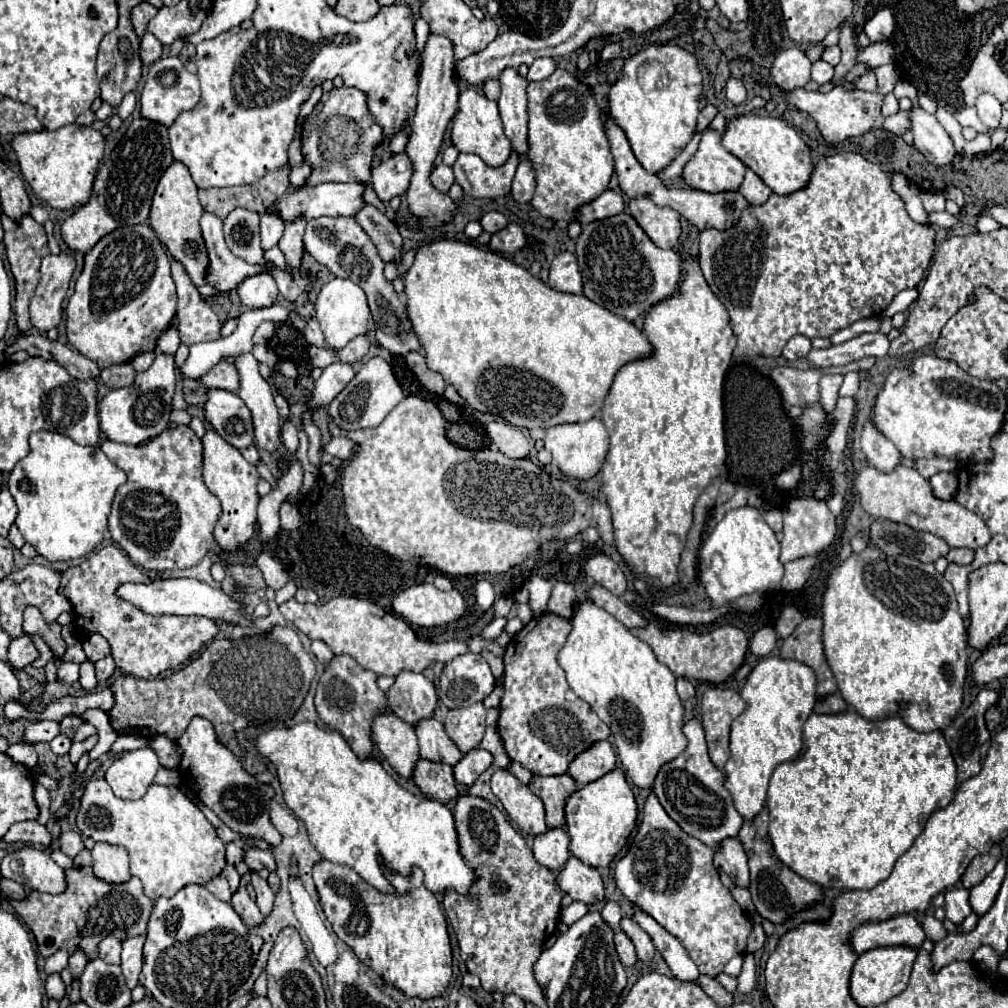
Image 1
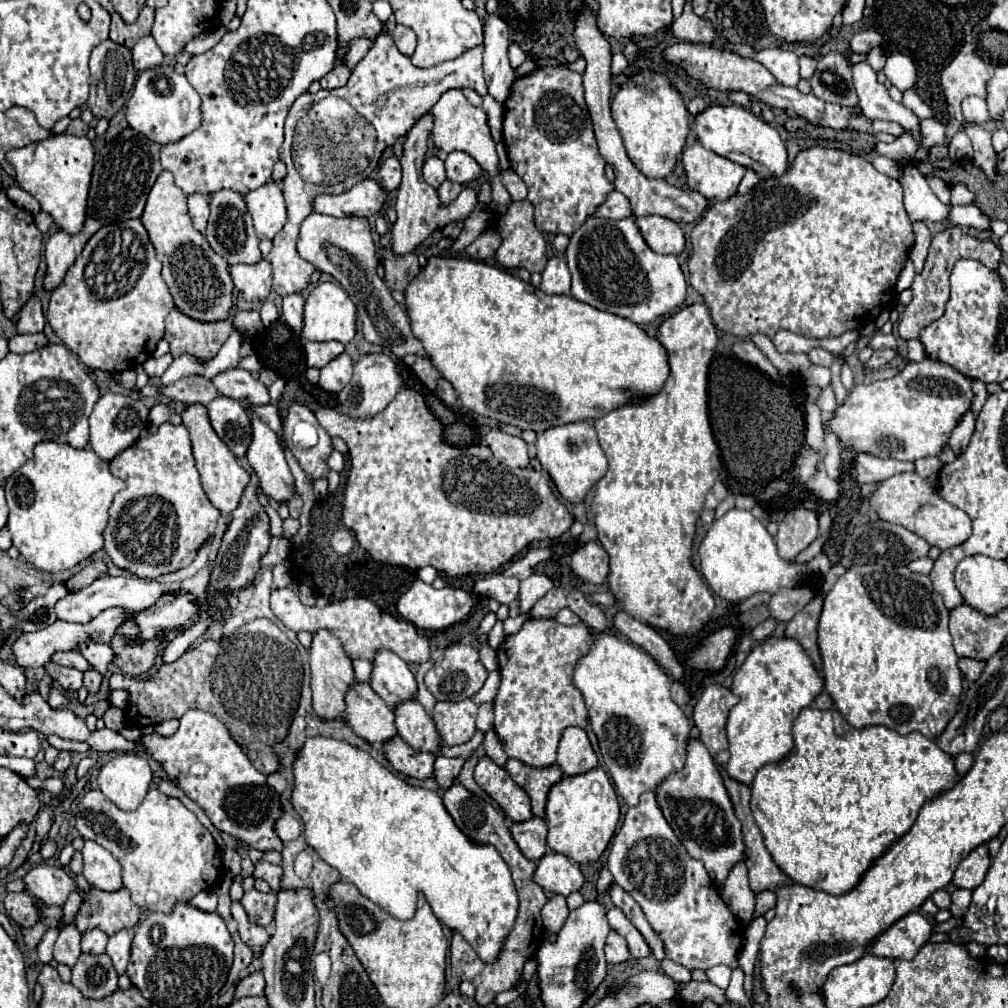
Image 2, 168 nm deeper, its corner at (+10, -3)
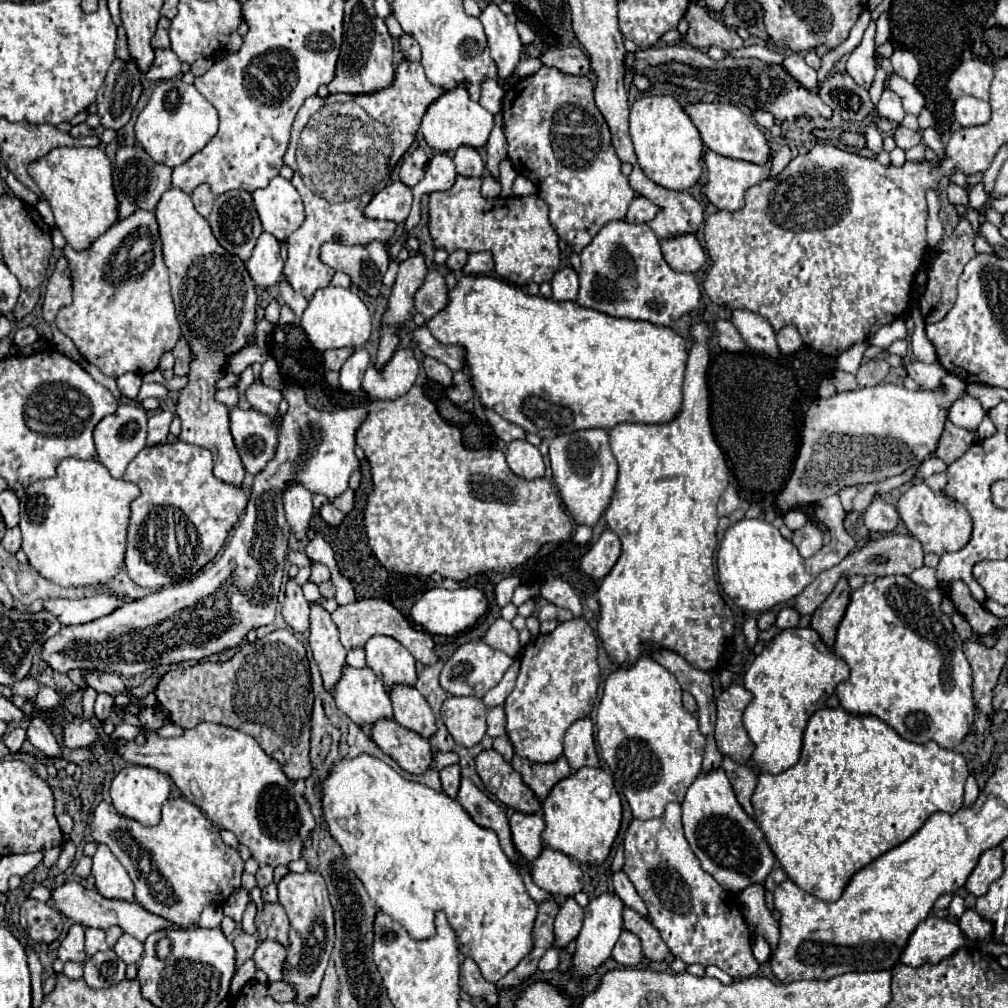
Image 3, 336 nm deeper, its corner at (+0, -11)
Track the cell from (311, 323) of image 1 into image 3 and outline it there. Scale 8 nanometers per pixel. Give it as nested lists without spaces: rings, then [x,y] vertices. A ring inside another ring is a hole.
[[[281,275],[279,289],[281,289],[281,297],[283,297],[283,301],[297,313],[297,321],[299,321],[299,317],[303,315],[303,311],[305,311],[305,307],[307,307],[307,299],[303,299],[303,295],[299,295],[299,293],[287,283],[285,275]]]

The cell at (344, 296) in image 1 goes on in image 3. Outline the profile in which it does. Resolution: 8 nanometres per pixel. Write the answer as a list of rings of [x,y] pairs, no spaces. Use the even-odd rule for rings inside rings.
[[[327,285],[315,291],[305,313],[301,315],[301,327],[317,351],[329,351],[339,347],[361,347],[371,335],[371,313],[367,305],[349,289]]]

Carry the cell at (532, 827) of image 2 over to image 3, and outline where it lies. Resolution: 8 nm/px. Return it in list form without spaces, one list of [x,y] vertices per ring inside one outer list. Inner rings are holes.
[[[513,811],[509,815],[509,827],[511,827],[511,839],[521,857],[527,861],[533,861],[539,857],[543,841],[541,841],[541,831],[545,829],[545,821],[541,813],[519,813]]]

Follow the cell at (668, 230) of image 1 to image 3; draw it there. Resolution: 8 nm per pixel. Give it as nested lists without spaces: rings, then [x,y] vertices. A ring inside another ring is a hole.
[[[681,235],[661,241],[663,255],[671,269],[683,273],[697,273],[705,265],[705,251],[695,235]]]

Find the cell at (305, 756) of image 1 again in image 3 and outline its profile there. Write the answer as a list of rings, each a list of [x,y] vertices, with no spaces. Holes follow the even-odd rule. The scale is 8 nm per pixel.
[[[359,755],[355,759],[341,759],[337,765],[333,765],[329,777],[323,781],[323,815],[325,821],[329,825],[331,835],[337,839],[337,843],[341,845],[351,871],[363,881],[369,897],[375,901],[375,905],[387,913],[391,919],[395,919],[397,923],[401,923],[405,927],[405,931],[411,935],[411,939],[429,939],[431,935],[435,935],[435,913],[437,911],[445,911],[449,925],[455,929],[457,933],[457,947],[465,957],[471,957],[483,977],[491,983],[497,983],[497,979],[503,979],[511,969],[515,969],[519,965],[519,961],[531,951],[533,947],[533,923],[537,917],[537,903],[529,897],[525,885],[523,885],[523,877],[519,867],[515,867],[507,855],[503,853],[499,839],[495,835],[495,831],[487,829],[487,827],[479,827],[469,815],[467,811],[451,797],[447,797],[445,793],[437,793],[427,785],[421,785],[417,781],[409,781],[405,777],[401,777],[395,769],[391,769],[387,763],[371,757],[371,755]]]

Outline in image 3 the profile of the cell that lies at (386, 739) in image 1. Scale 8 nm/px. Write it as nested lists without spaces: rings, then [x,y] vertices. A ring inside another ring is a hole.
[[[345,665],[343,667],[343,675],[341,675],[339,683],[331,689],[331,693],[335,697],[335,703],[337,703],[339,711],[343,711],[347,717],[351,717],[359,727],[363,723],[373,725],[377,719],[383,719],[383,717],[391,717],[393,715],[389,693],[385,691],[383,681],[369,667],[355,669],[355,667]]]

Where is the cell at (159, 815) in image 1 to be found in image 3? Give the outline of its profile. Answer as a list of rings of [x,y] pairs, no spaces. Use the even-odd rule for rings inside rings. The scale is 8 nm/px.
[[[169,799],[163,805],[163,817],[161,823],[155,827],[145,827],[137,823],[135,819],[123,817],[115,811],[115,807],[107,801],[101,801],[97,809],[93,811],[93,823],[91,823],[91,835],[97,843],[103,843],[111,849],[111,853],[119,859],[119,863],[127,869],[131,881],[135,883],[135,899],[151,913],[165,917],[167,921],[175,923],[177,927],[195,927],[201,911],[207,905],[225,903],[231,893],[235,893],[241,887],[241,873],[243,873],[243,861],[239,853],[225,845],[219,837],[219,827],[211,823],[199,807],[189,803],[187,799]]]

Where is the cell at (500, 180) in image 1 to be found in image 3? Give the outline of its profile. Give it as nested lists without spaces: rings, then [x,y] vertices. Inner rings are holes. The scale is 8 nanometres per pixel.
[[[459,147],[455,151],[455,157],[453,157],[455,165],[457,165],[457,173],[459,175],[465,175],[465,177],[481,177],[483,175],[483,161],[481,161],[481,155],[477,153],[477,149],[473,147]]]

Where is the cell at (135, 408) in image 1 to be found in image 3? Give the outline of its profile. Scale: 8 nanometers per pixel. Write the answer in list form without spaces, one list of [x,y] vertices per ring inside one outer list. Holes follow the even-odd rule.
[[[119,405],[119,409],[113,415],[107,415],[97,423],[97,427],[93,431],[93,439],[95,439],[99,463],[103,463],[109,469],[111,477],[121,479],[127,465],[131,463],[131,459],[145,447],[145,439],[147,439],[145,409],[137,407],[137,405]]]

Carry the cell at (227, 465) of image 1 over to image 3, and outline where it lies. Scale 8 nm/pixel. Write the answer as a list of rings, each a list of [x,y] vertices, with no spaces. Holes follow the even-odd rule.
[[[175,187],[165,191],[155,215],[163,241],[163,261],[171,273],[171,295],[177,307],[177,319],[191,347],[189,383],[179,391],[175,405],[177,417],[181,419],[179,439],[207,447],[213,453],[215,477],[231,485],[243,485],[245,469],[229,431],[229,407],[215,401],[215,383],[227,375],[229,357],[245,349],[255,333],[255,285],[245,263],[217,243],[207,219],[195,211],[187,193]]]

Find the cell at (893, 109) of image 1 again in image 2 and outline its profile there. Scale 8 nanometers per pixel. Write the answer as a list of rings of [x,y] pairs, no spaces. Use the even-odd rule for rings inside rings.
[[[863,61],[859,65],[853,65],[853,81],[859,95],[859,109],[867,119],[883,119],[883,121],[895,121],[903,127],[905,133],[909,133],[915,143],[921,143],[921,125],[919,117],[913,115],[905,105],[893,101],[887,93],[887,89],[877,81],[875,71]]]

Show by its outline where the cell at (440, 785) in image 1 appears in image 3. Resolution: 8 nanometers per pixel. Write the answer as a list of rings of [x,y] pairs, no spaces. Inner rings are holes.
[[[393,717],[373,723],[371,735],[379,749],[393,757],[405,771],[421,775],[431,767],[433,751],[429,747],[429,741],[415,731],[401,727]]]

